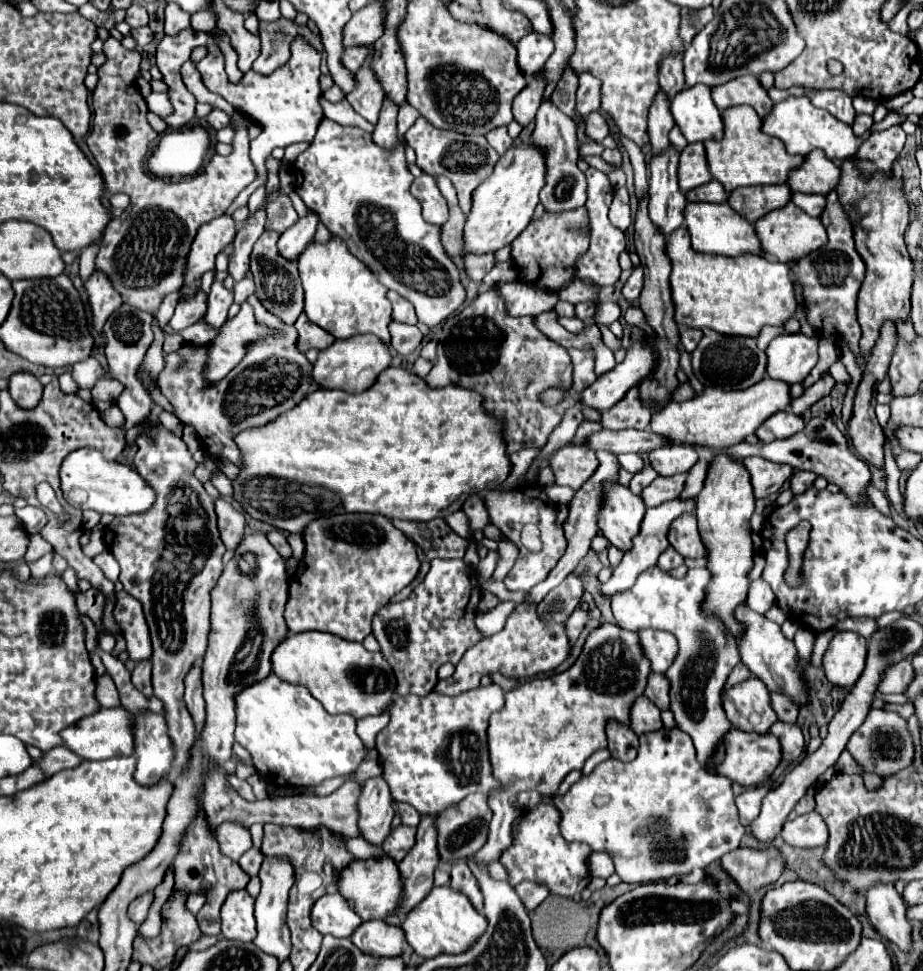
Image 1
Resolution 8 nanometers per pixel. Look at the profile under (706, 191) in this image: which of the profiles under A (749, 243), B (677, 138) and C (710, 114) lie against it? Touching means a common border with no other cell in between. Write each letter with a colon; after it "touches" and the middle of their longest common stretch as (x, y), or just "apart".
A: touches (707, 201)
B: apart
C: apart

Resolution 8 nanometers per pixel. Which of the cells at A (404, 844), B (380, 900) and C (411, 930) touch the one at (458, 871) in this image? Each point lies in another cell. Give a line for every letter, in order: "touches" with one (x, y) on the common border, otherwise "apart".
A: apart
B: apart
C: touches (465, 896)

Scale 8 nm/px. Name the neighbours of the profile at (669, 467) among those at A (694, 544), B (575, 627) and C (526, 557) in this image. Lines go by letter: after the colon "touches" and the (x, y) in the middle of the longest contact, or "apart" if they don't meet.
A: apart
B: apart
C: apart

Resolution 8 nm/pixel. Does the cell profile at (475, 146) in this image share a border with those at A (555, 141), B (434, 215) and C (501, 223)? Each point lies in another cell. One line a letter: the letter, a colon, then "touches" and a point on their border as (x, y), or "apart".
A: apart
B: touches (428, 174)
C: touches (480, 184)

